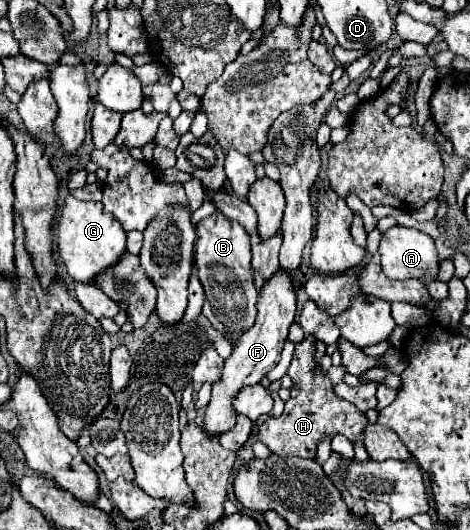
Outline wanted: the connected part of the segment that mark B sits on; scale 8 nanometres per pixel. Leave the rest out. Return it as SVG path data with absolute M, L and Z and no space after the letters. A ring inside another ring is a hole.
M219 211L197 223L195 263L199 267L199 279L205 289L205 297L213 307L213 315L233 333L241 335L255 323L257 287L251 271L251 241L239 223L229 221Z

